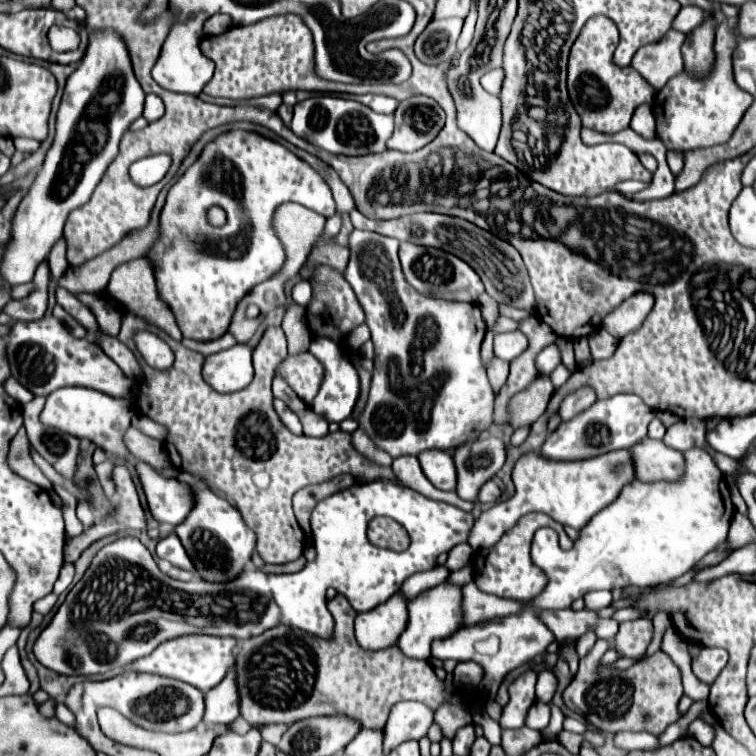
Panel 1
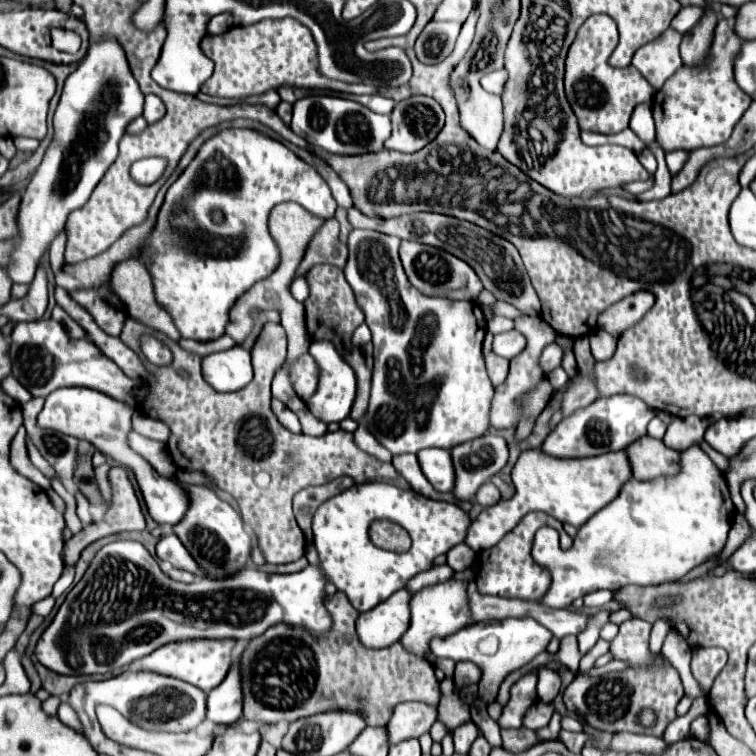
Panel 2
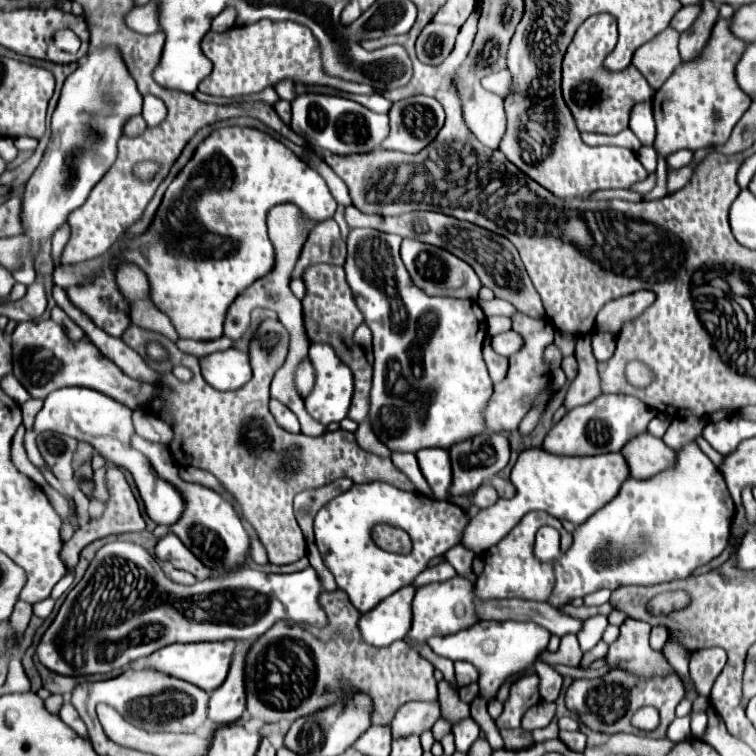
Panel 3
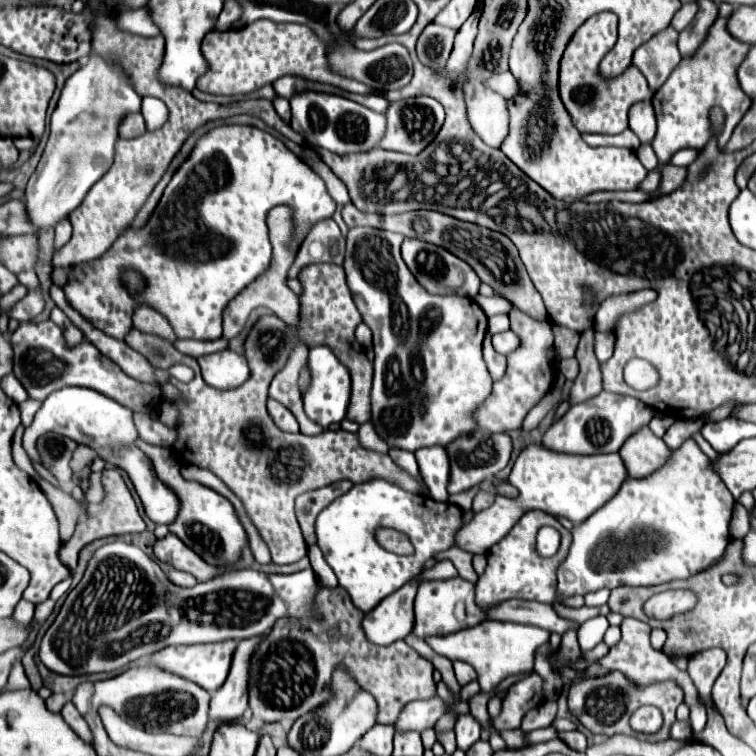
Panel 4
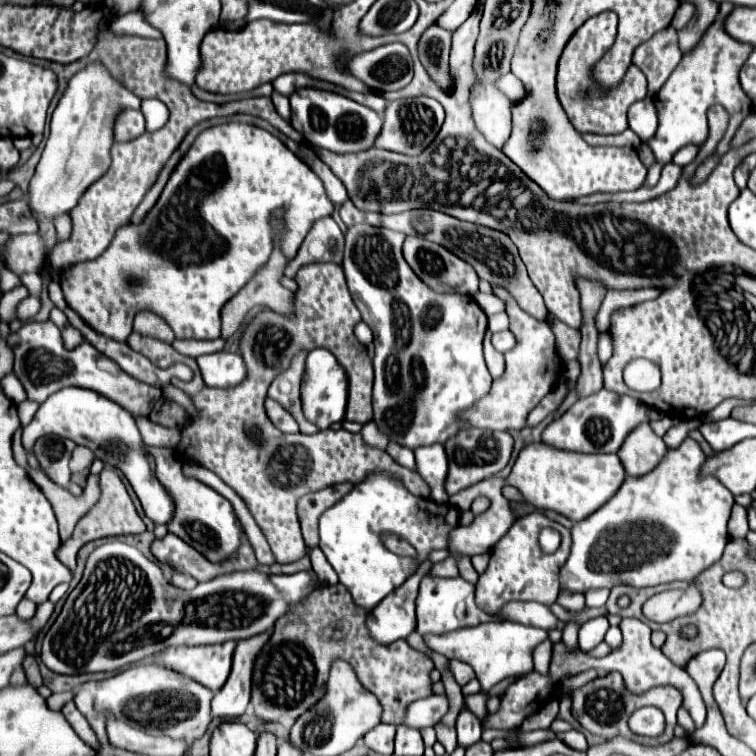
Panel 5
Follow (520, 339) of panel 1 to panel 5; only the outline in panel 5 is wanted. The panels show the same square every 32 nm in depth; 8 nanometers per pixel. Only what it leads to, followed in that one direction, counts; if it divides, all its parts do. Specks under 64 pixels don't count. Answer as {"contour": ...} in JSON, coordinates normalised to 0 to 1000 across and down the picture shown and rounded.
{"contour":[[[656,439],[656,442],[651,442],[651,458],[659,463],[659,466],[672,466],[672,463],[677,463],[680,460],[680,455],[683,455],[683,450],[680,450],[680,444],[677,444],[677,439]]]}

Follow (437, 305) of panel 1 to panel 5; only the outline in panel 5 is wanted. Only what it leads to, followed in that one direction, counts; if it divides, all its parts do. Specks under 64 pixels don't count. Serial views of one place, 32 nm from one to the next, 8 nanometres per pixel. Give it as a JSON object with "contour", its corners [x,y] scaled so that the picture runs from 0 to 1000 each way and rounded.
{"contour":[[[489,296],[463,299],[458,307],[452,354],[468,402],[479,413],[479,423],[495,439],[497,471],[495,471],[495,558],[516,579],[516,585],[553,593],[563,587],[587,587],[608,566],[619,561],[606,550],[622,540],[630,529],[646,521],[651,497],[643,489],[638,450],[643,442],[643,415],[616,389],[582,389],[566,381],[540,352],[532,339],[532,320],[537,310],[497,302]]]}

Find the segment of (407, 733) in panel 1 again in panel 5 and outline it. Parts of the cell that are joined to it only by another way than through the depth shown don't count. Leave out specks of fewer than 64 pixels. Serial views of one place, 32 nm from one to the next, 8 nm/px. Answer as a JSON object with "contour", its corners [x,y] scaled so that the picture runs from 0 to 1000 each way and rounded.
{"contour":[[[571,918],[561,926],[550,926],[540,934],[534,958],[545,963],[561,963],[574,960],[585,952],[585,947],[593,942],[593,923],[582,918]]]}

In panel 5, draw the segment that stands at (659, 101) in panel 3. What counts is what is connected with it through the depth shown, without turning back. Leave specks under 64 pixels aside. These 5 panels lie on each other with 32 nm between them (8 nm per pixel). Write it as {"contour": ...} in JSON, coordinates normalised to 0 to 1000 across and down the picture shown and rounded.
{"contour":[[[947,26],[937,37],[937,42],[931,42],[931,53],[926,53],[926,58],[921,58],[921,69],[910,69],[910,74],[902,74],[899,85],[894,87],[894,95],[889,95],[884,108],[876,114],[876,119],[865,130],[873,164],[870,164],[870,172],[862,180],[862,185],[857,185],[854,190],[860,193],[868,212],[884,217],[889,212],[889,206],[894,204],[894,198],[899,198],[902,193],[931,190],[934,172],[937,172],[934,146],[942,138],[955,138],[966,148],[966,164],[963,164],[960,180],[947,193],[947,201],[942,206],[937,206],[921,222],[921,238],[926,241],[929,233],[934,233],[937,228],[942,228],[947,222],[952,209],[966,198],[966,188],[968,188],[974,172],[979,169],[981,159],[995,148],[995,135],[979,116],[979,103],[976,103],[979,90],[984,87],[984,79],[992,71],[995,71],[995,61],[963,48],[955,26]]]}

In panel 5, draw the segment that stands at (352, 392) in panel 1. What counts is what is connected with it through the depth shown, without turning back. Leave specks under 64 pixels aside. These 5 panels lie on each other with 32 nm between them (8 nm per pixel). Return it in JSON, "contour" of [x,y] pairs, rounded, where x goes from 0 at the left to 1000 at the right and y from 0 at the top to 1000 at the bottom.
{"contour":[[[418,460],[407,468],[405,484],[402,484],[397,526],[399,526],[402,550],[413,561],[418,561],[423,569],[437,566],[437,561],[450,558],[455,553],[458,532],[460,532],[460,500],[458,500],[458,492],[452,489],[452,484],[444,479],[444,474],[434,463]]]}

